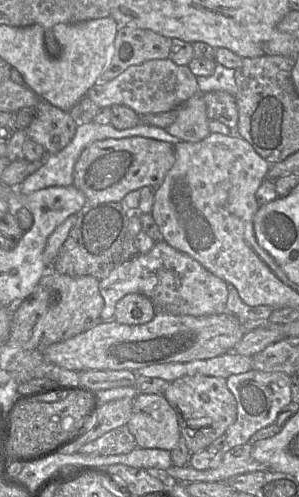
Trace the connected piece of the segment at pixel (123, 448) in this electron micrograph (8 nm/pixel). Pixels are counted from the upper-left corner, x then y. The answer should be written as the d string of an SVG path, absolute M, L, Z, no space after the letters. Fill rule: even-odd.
M122 425L84 444L78 452L83 454L116 455L127 454L136 447L135 437L127 425Z

